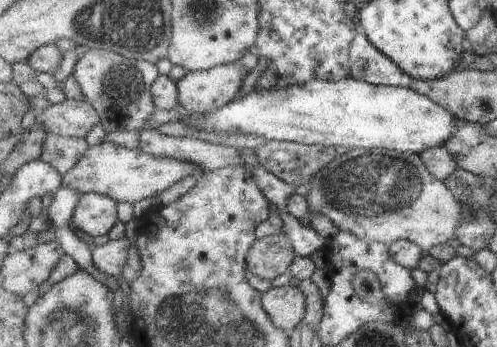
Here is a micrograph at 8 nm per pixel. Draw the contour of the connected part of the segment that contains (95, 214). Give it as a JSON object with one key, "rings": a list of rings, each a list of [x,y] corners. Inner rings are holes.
{"rings":[[[104,194],[82,195],[71,224],[88,239],[107,235],[120,220],[118,206],[114,198]]]}

